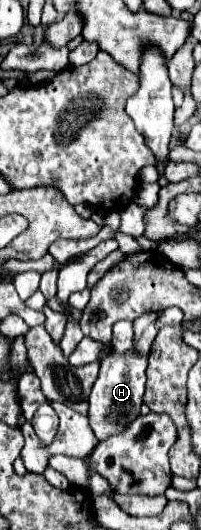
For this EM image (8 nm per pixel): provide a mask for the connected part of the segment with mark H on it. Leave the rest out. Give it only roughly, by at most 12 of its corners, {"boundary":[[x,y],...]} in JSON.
{"boundary":[[132,322],[112,332],[88,420],[100,440],[140,414],[148,358],[134,354]]}

